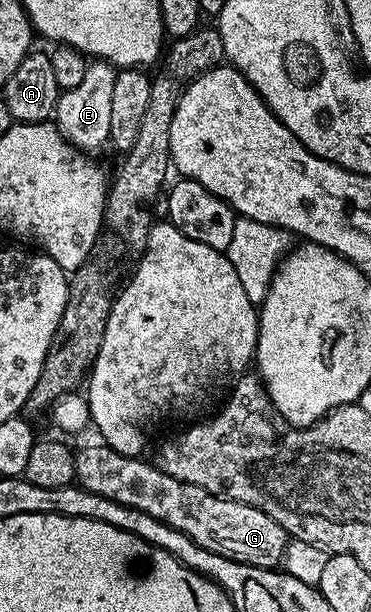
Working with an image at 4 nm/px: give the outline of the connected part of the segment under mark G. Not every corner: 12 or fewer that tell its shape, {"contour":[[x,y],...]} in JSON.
{"contour":[[77,447],[83,489],[211,553],[282,566],[290,536],[251,505],[144,458]]}

